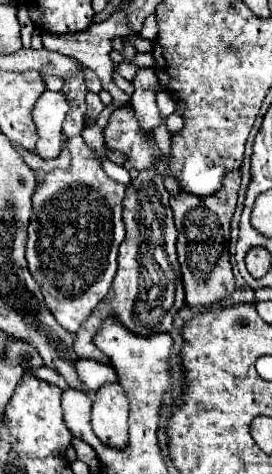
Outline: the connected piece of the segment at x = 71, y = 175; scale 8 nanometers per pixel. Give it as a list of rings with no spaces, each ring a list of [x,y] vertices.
[[[80,134],[68,138],[66,148],[70,150],[70,158],[72,158],[70,166],[66,170],[56,168],[48,172],[32,194],[34,210],[28,224],[26,256],[28,256],[28,270],[34,276],[34,280],[38,280],[48,310],[54,314],[60,326],[76,334],[84,324],[84,320],[90,316],[90,312],[98,306],[98,302],[106,298],[112,286],[112,278],[116,274],[118,246],[124,240],[122,198],[126,186],[106,176],[106,172],[102,170],[100,156],[94,152],[92,146],[84,142]]]

